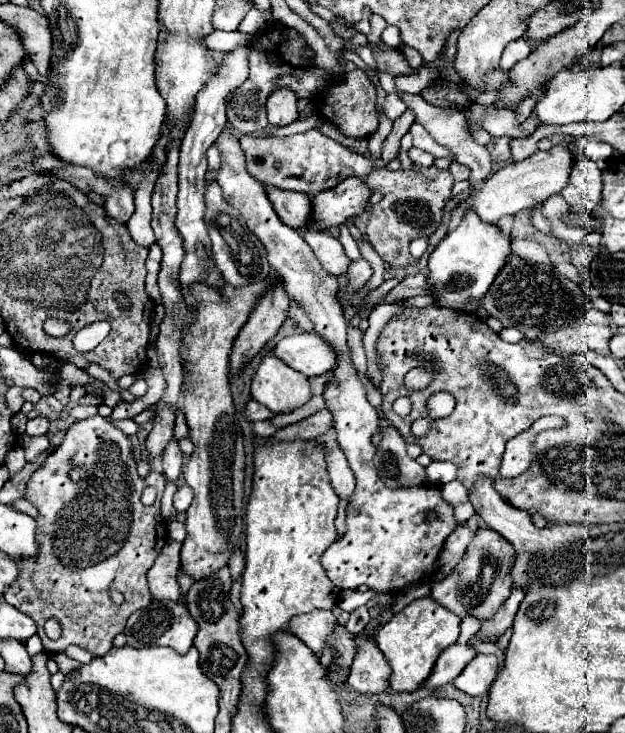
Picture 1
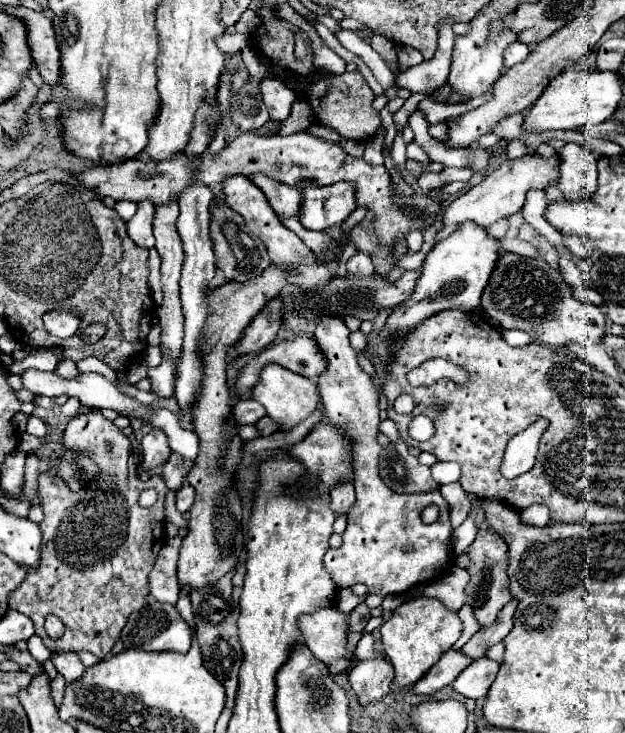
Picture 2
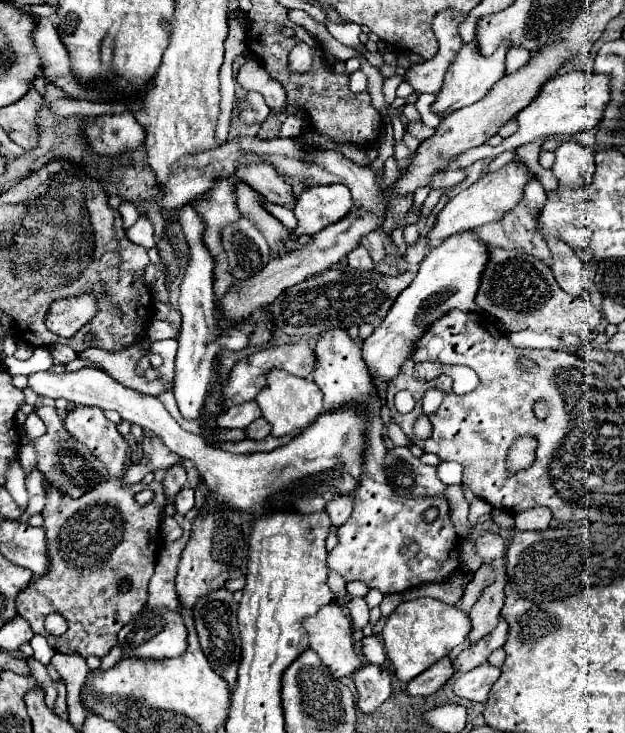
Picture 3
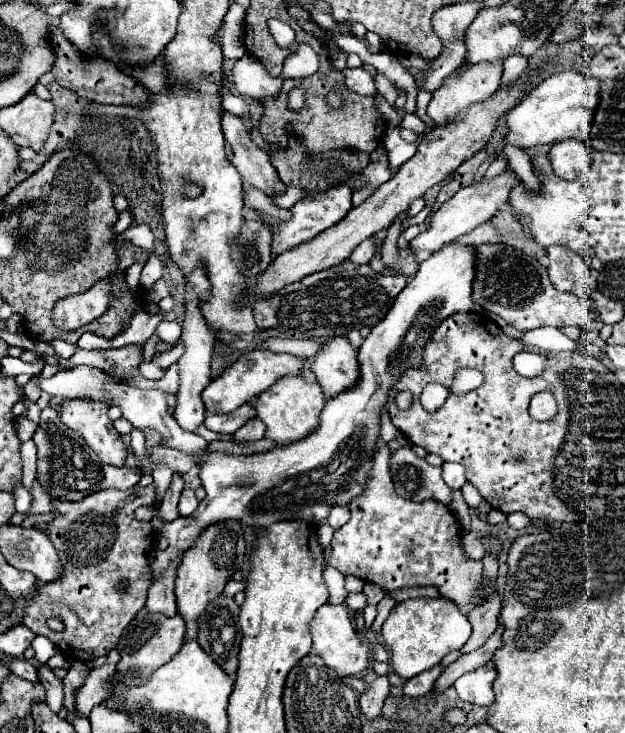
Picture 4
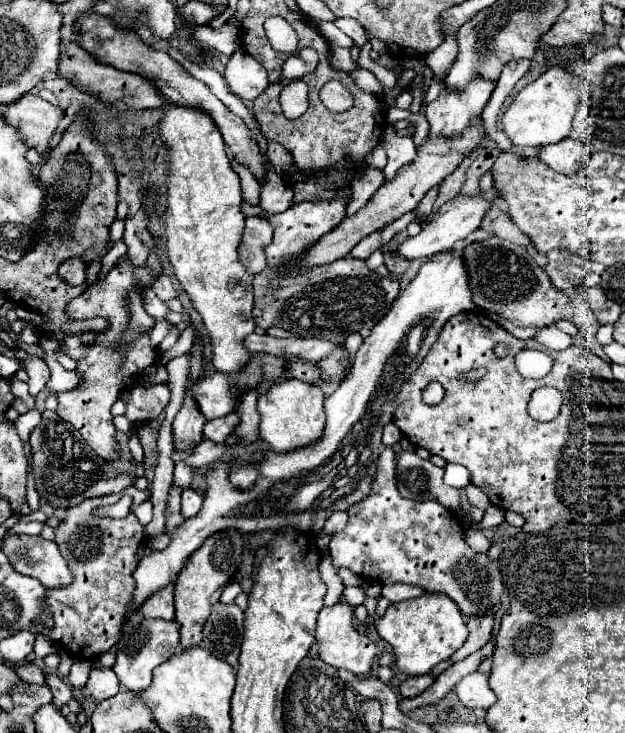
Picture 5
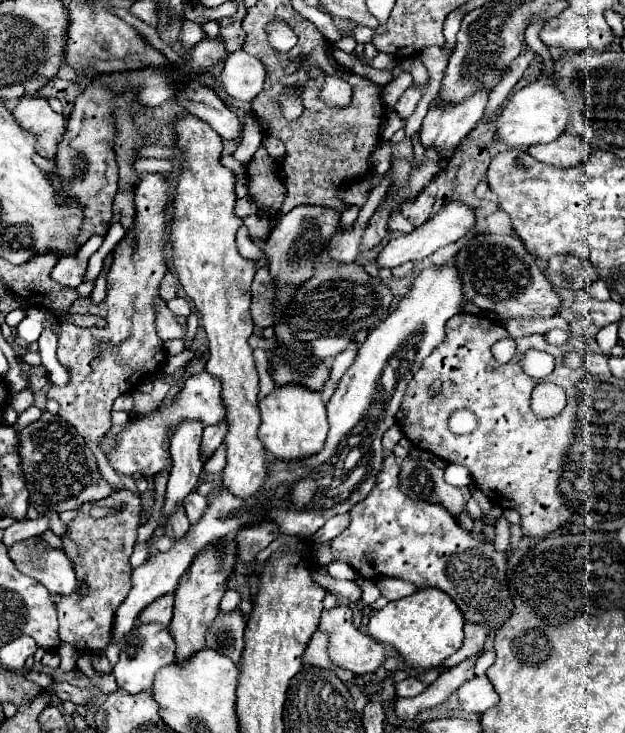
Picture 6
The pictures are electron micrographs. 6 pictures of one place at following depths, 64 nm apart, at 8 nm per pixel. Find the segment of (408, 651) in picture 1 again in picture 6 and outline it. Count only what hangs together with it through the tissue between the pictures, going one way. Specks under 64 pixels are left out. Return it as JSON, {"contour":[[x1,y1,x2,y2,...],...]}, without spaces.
{"contour":[[422,588,412,596,402,600,388,602,382,610,374,612,368,630,380,642,392,644,396,652,402,656,404,666,416,670,428,670,440,666,448,656,452,656,464,640,464,618,458,606,450,600,448,594,438,588]]}

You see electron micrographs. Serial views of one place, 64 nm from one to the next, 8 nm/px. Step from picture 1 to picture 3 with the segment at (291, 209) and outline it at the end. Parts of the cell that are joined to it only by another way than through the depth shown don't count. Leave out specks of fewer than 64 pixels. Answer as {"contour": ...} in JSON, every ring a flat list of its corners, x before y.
{"contour":[[258,164,254,168,240,168,236,176,238,180,246,182,256,192,260,192,270,204,292,206,296,202,296,194,292,186,286,184,284,178,276,174,276,170,268,164]]}

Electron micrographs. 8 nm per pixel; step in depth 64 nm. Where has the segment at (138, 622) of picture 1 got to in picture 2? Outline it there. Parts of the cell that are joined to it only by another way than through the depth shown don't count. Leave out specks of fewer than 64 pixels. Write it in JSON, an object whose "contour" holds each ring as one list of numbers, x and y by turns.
{"contour":[[154,602,138,612,132,612,128,618,124,630,122,630,122,642,126,648,142,648,142,650,176,650,186,654,190,650,192,642,192,628,188,626,186,620,178,614,176,606,172,604,160,604]]}

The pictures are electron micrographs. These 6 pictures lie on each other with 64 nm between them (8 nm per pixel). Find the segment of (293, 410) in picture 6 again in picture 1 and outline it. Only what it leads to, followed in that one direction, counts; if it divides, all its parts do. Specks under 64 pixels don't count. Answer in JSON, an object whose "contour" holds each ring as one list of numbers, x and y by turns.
{"contour":[[272,350,266,352,252,376,252,398,258,400,260,404,264,404,266,408,270,408,276,414,284,414,284,412,292,412,296,408,300,408,302,404,306,404,312,394,310,394,310,384,308,378,302,372,296,372,294,368,290,368,288,364,284,364,278,356,272,356]]}

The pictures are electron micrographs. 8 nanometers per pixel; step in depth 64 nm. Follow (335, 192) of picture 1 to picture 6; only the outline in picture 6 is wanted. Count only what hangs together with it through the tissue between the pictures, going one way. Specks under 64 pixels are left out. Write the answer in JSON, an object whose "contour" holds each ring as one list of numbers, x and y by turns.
{"contour":[[296,206,284,216,276,216,276,226,272,228,270,238,264,242,262,252,268,258,268,270,276,280,278,286,278,304,288,304,290,294,312,276,314,266,320,262,318,254,322,246,332,238,332,234,338,230,340,212,336,208,324,208,324,206]]}

